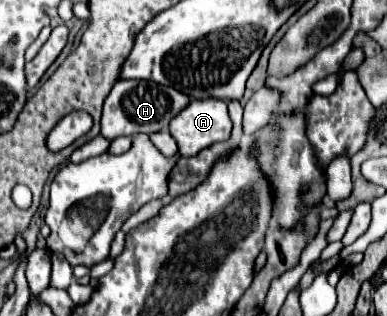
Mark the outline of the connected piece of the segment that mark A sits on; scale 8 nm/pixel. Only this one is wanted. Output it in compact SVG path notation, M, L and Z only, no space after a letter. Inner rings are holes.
M208 97L208 99L192 99L172 121L170 121L170 133L178 143L178 151L184 157L192 157L198 155L202 149L220 143L220 141L228 141L230 139L230 131L232 131L232 121L228 115L228 107L226 101L216 99L216 97Z

